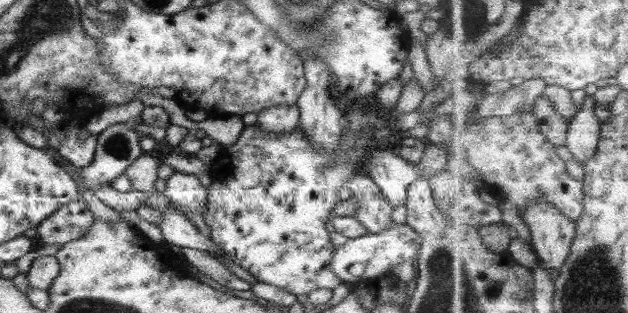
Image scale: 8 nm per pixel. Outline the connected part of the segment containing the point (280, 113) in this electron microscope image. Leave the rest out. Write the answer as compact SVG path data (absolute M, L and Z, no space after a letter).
M278 104L257 113L256 125L266 133L280 134L291 132L299 120L299 109L296 104Z

